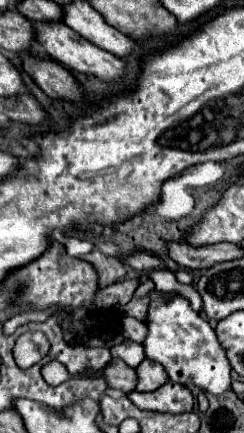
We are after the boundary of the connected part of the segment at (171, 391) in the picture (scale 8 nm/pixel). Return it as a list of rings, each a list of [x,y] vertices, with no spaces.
[[[166,382],[162,388],[154,392],[138,392],[132,390],[128,398],[140,408],[150,412],[190,412],[194,406],[194,398],[190,390],[176,382]]]

